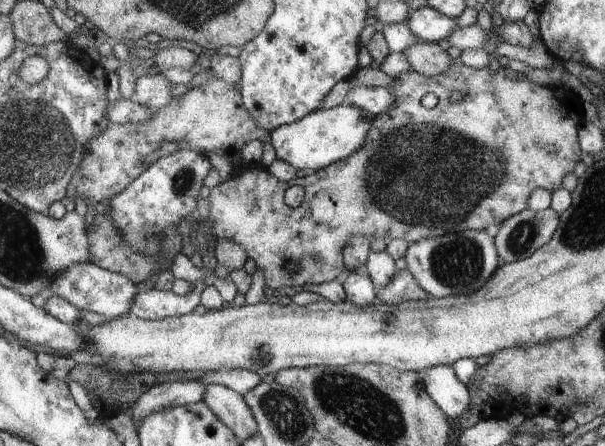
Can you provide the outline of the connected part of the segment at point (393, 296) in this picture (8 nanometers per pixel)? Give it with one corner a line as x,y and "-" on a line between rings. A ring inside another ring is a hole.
407,268
395,271
393,279
376,289
377,297
387,305
398,305
401,302
431,299
432,295
416,282
412,272

